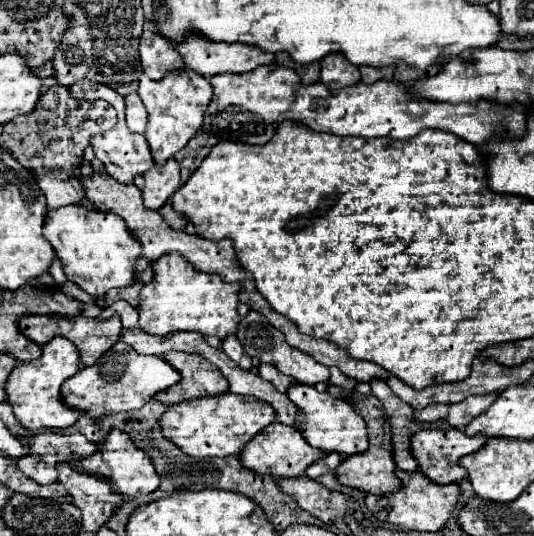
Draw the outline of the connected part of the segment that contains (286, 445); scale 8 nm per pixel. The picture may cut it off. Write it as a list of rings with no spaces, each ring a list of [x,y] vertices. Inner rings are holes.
[[[272,422],[250,444],[246,444],[246,448],[240,454],[240,462],[258,474],[270,474],[274,478],[296,478],[302,476],[310,464],[314,464],[324,456],[326,452],[310,446],[298,432],[298,428]]]

